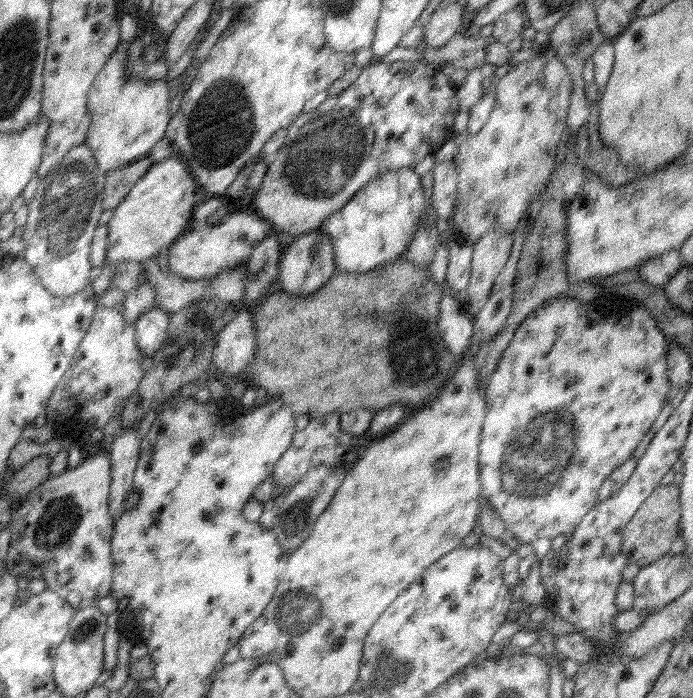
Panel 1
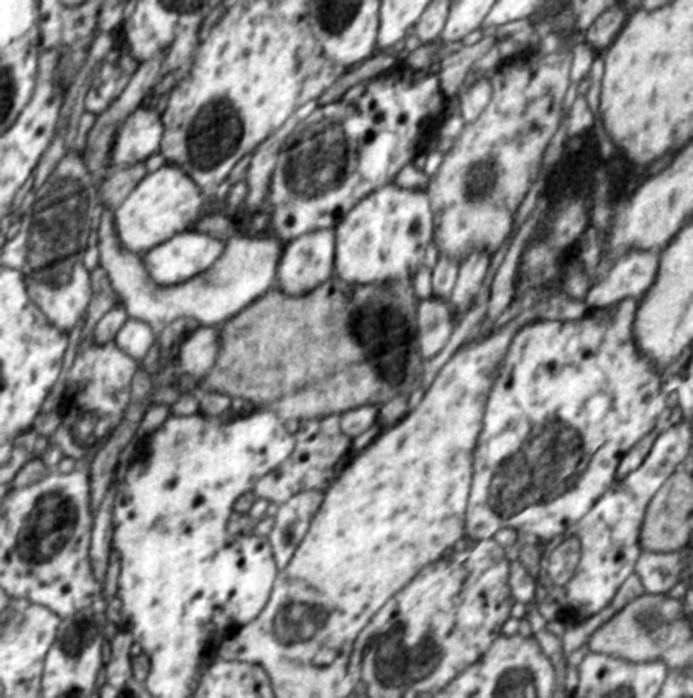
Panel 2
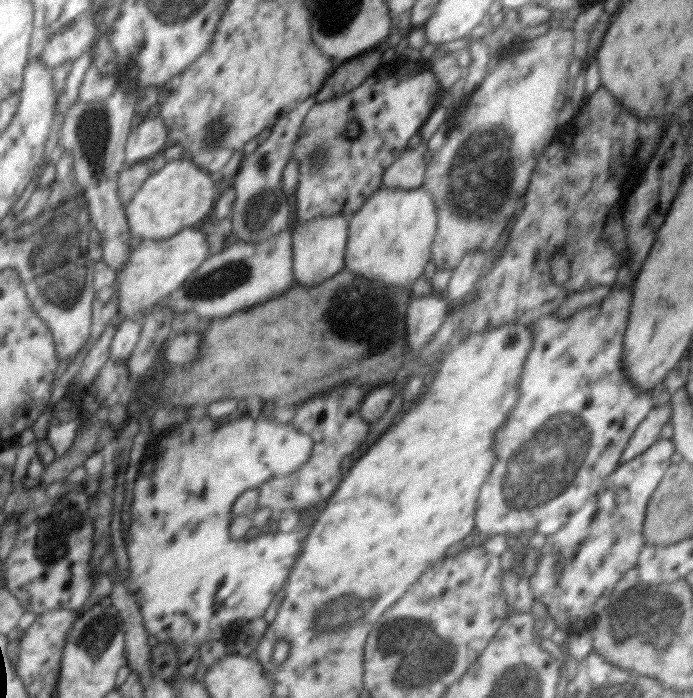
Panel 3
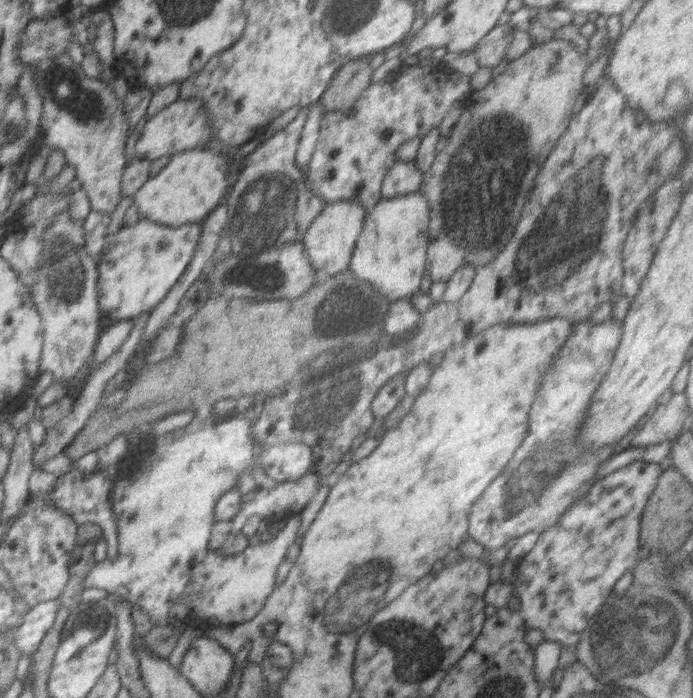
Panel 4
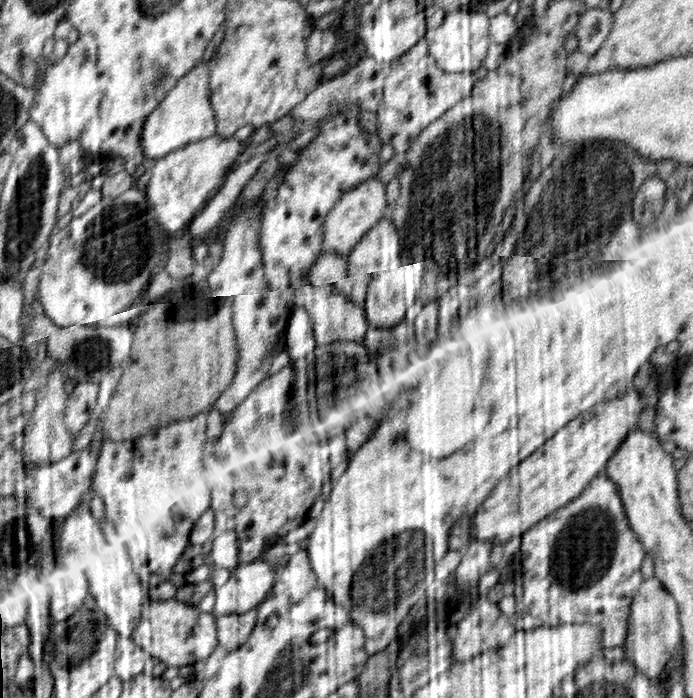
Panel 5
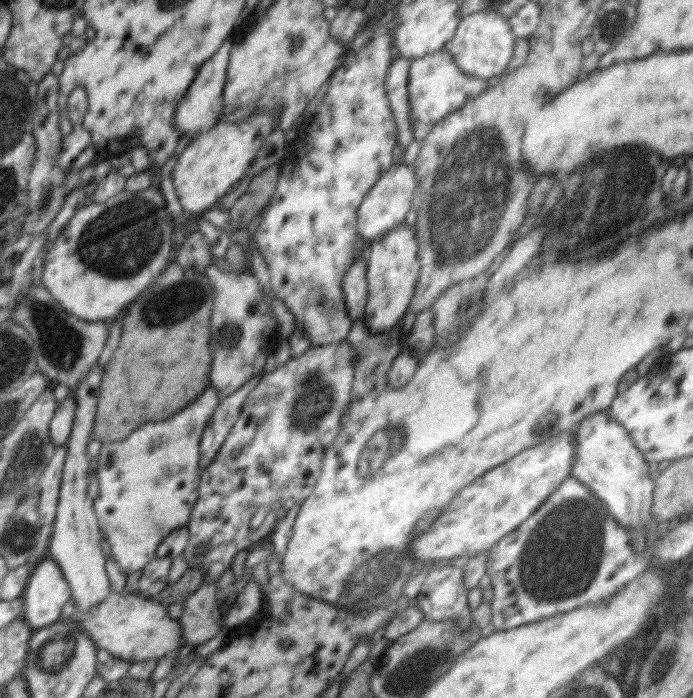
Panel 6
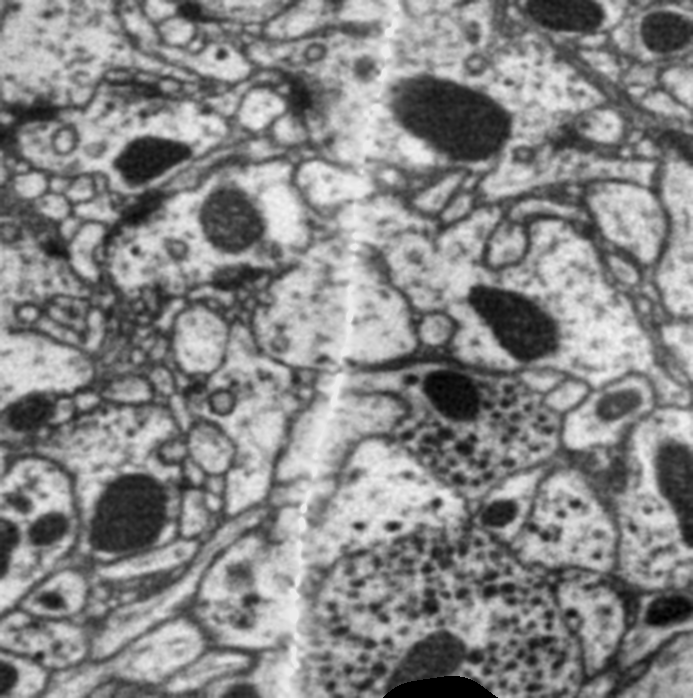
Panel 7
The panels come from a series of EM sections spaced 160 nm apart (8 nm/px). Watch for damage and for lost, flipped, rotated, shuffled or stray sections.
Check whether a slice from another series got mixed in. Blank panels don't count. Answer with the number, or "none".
7

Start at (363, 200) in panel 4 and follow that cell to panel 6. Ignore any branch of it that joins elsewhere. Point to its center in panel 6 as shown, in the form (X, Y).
(437, 88)

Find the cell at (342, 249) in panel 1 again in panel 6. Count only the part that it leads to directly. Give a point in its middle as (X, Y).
(393, 261)

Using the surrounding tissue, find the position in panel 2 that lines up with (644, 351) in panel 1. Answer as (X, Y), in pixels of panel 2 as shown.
(636, 358)

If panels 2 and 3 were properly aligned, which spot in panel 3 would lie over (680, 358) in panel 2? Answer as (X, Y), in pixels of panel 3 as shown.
(688, 340)

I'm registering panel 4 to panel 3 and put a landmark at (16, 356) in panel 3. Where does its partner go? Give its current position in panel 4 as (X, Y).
(16, 345)

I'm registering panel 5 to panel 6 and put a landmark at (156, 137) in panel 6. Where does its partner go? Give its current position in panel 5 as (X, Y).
(139, 141)

